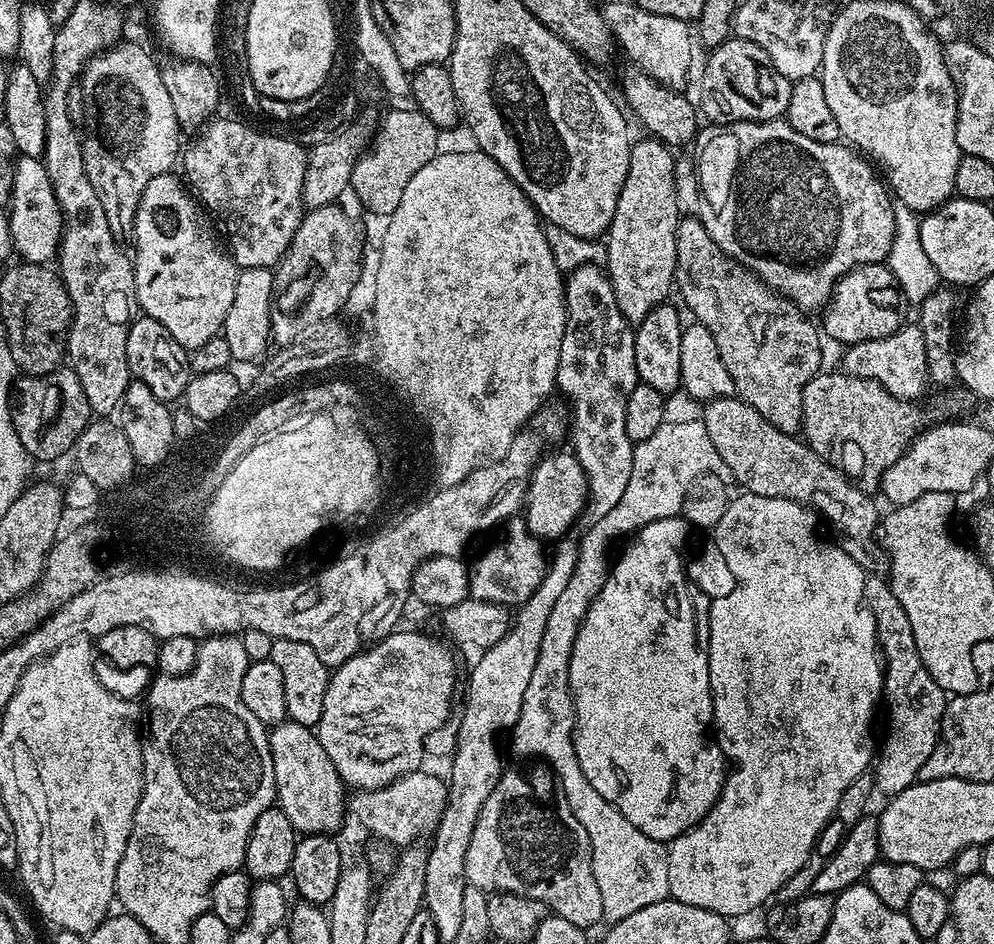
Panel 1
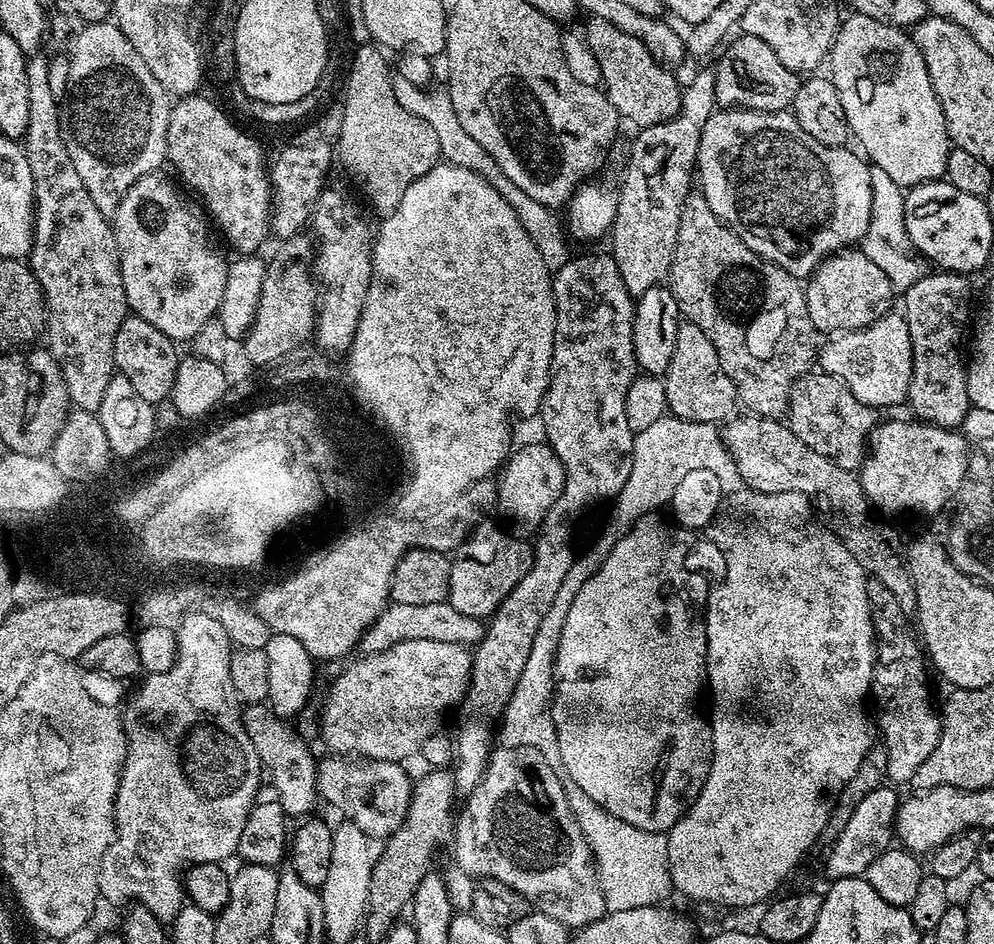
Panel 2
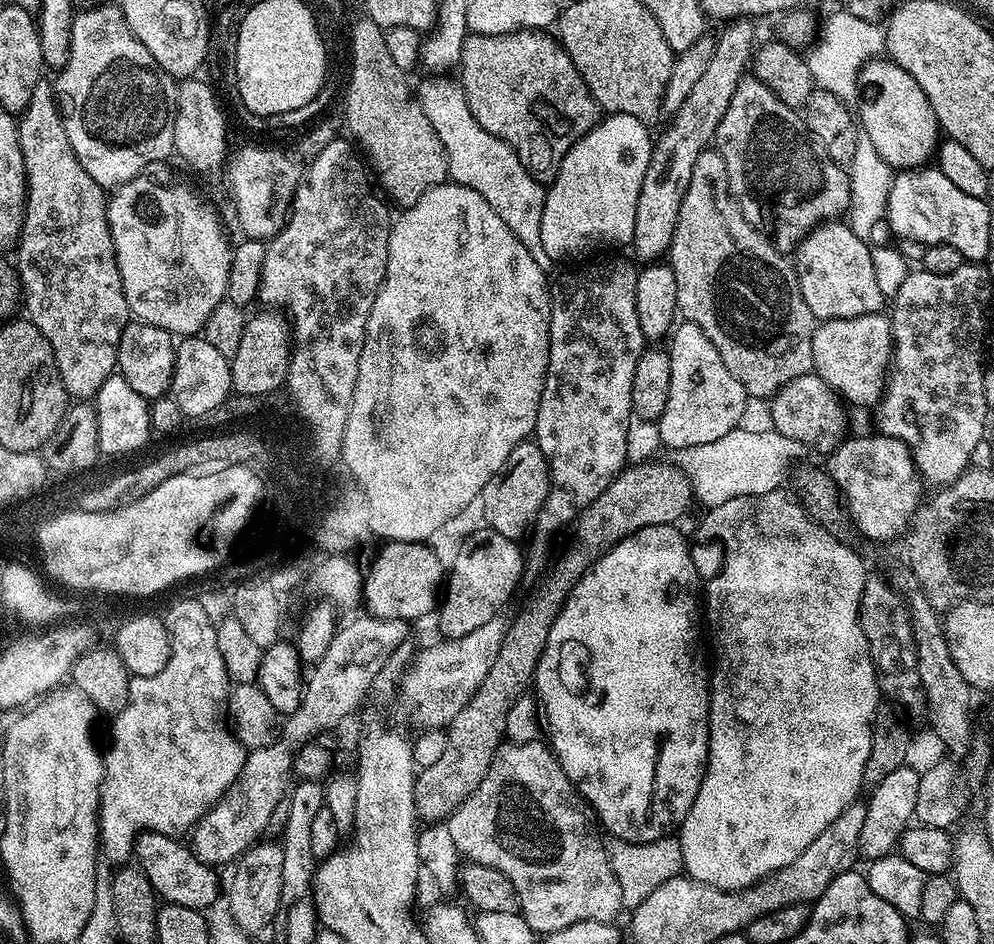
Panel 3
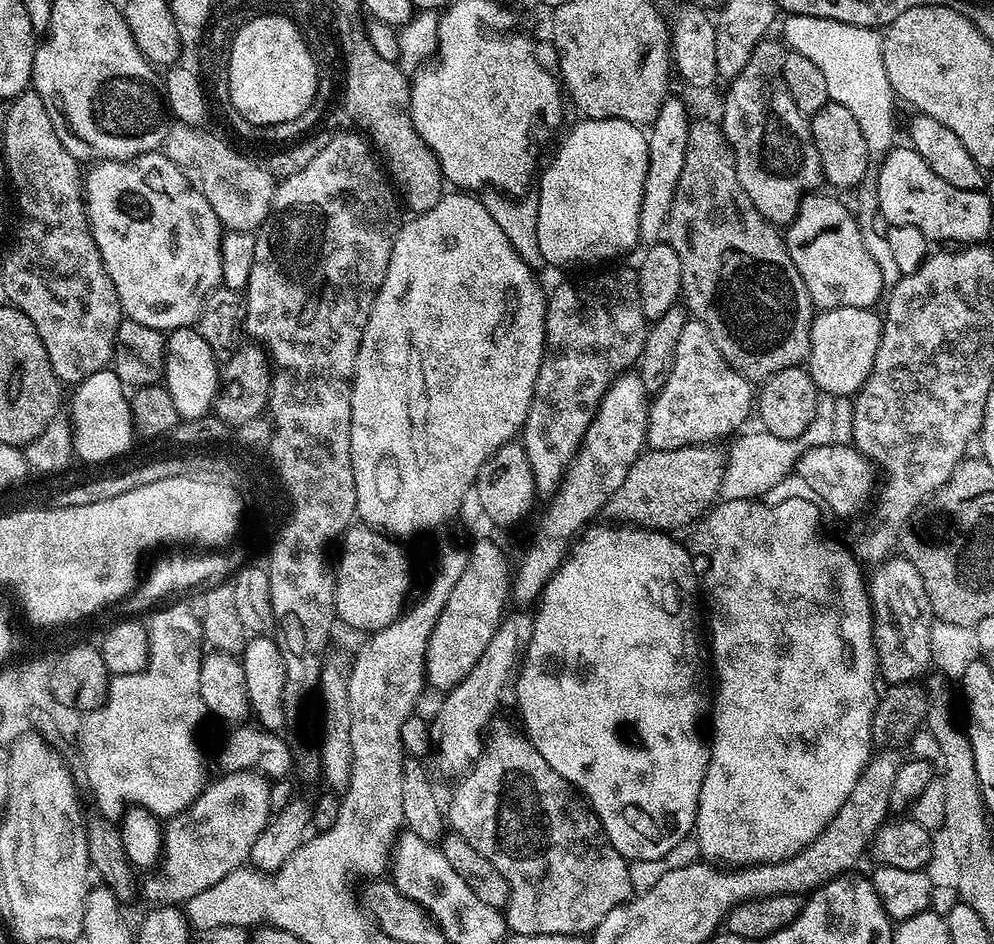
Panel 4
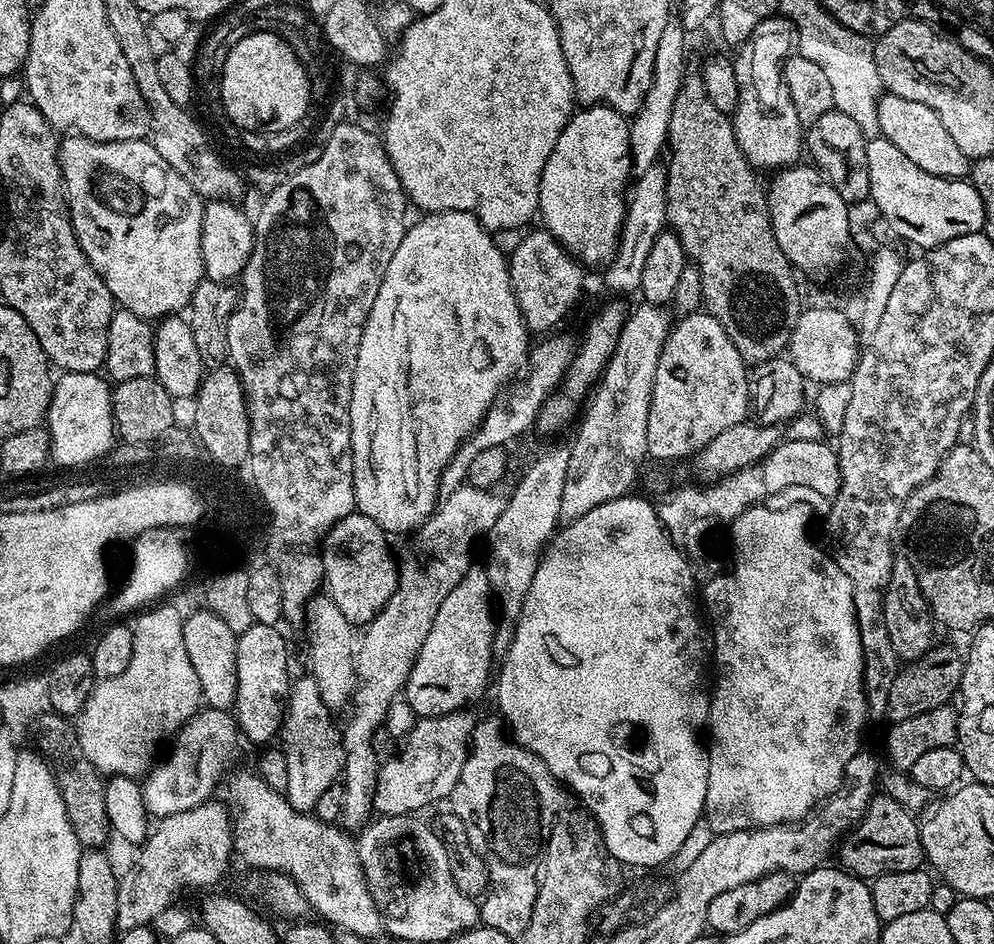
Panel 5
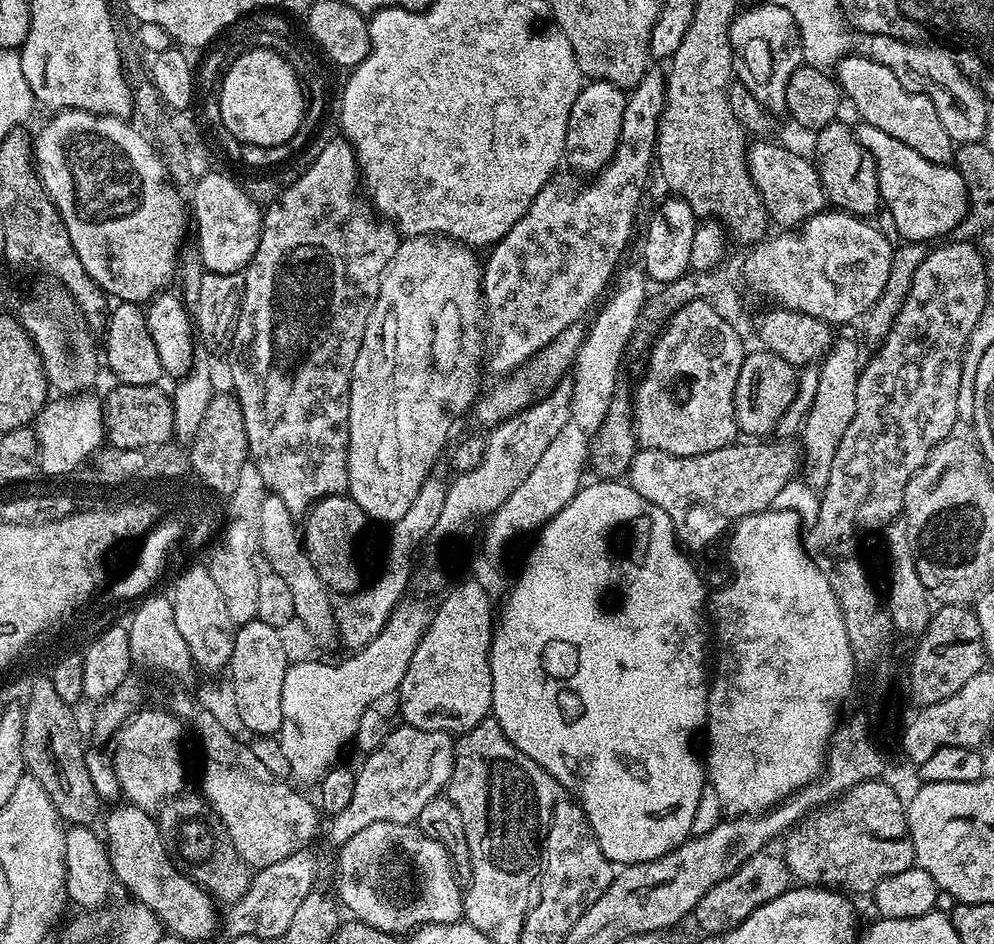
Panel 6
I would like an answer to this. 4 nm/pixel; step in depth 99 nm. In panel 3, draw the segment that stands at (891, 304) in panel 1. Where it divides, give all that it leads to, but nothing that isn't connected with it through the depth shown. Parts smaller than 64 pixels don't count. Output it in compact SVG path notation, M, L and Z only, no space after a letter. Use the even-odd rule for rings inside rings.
M825 222L815 228L794 250L794 267L802 298L806 298L806 306L817 321L858 318L885 307L886 297L878 290L869 241L858 238L847 223Z

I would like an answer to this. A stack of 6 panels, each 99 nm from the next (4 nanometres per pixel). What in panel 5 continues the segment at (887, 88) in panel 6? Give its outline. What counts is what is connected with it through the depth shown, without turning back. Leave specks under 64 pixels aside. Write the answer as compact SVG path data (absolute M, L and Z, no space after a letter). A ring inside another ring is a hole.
M885 91L881 95L878 106L878 122L883 139L894 142L918 170L926 170L926 174L941 176L947 180L963 180L969 175L970 161L962 150L958 150L954 137L942 126L938 114L930 110L930 106L922 106L922 102L910 102L910 98L898 98L898 94Z

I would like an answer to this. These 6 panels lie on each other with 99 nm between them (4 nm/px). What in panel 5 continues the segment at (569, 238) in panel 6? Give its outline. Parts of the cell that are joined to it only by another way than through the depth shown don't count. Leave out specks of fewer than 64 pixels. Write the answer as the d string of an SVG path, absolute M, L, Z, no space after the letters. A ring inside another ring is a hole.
M669 15L666 26L662 30L662 38L658 38L658 51L654 54L654 78L650 82L650 90L636 115L631 117L628 126L632 147L632 166L637 173L642 173L651 164L657 163L668 143L670 114L674 110L674 98L678 98L678 90L686 75L684 39L686 39L686 33L680 24L679 15ZM546 230L532 232L523 237L520 245L510 253L508 269L512 275L512 285L522 318L529 333L548 334L568 316L568 311L576 304L580 296L580 287L584 284L585 265L575 256L564 251L564 247Z

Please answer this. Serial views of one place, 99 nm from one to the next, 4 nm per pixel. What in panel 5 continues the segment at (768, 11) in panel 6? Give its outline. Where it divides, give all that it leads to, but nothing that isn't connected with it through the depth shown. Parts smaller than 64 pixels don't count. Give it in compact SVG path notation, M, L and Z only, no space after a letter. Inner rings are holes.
M777 14L767 16L765 20L758 22L758 26L754 26L753 36L745 44L739 45L737 52L740 53L734 56L736 77L738 78L738 102L735 112L730 116L732 129L742 154L757 170L763 170L763 168L779 170L797 163L801 159L802 149L806 144L805 129L798 122L798 114L794 111L790 90L784 81L784 62L788 59L793 48L794 29L792 23L783 14Z

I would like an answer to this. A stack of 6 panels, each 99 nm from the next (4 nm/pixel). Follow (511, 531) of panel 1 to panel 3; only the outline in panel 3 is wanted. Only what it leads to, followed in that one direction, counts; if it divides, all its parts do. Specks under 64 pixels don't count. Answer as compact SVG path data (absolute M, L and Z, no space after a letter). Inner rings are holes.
M481 526L461 542L452 560L452 573L448 576L448 582L446 578L446 591L438 608L441 637L449 640L462 638L486 626L490 618L505 611L504 603L511 598L512 591L524 576L526 556L520 546L517 541L506 538L506 534L498 534L498 530L487 526Z

